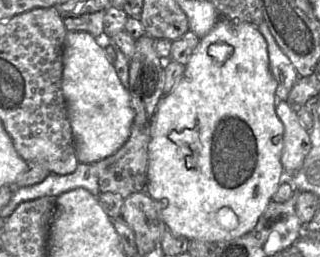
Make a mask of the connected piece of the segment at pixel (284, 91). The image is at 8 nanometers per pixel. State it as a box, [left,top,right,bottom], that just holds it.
[258,23,299,102]

